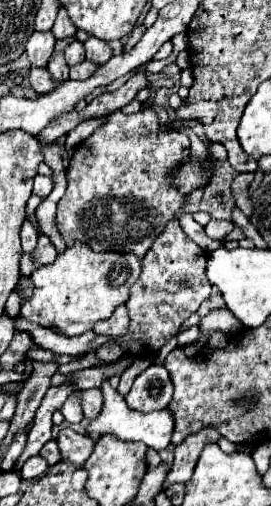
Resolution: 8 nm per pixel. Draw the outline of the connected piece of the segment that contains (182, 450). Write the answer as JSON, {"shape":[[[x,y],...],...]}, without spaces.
{"shape":[[[204,427],[202,431],[198,431],[198,435],[188,435],[180,445],[176,445],[174,463],[164,481],[164,489],[172,483],[186,483],[192,477],[192,471],[196,467],[202,447],[208,441],[218,441],[218,437],[220,435],[218,435],[218,431],[214,431],[214,427]]]}

